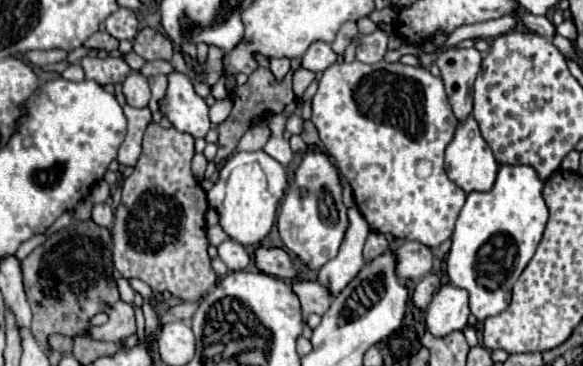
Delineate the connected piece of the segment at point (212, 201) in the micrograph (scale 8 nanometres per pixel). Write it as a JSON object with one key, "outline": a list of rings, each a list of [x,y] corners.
{"outline":[[[263,150],[235,152],[219,172],[213,188],[207,192],[207,200],[209,206],[217,210],[219,224],[233,240],[243,246],[257,246],[263,242],[263,238],[271,232],[275,224],[277,206],[285,194],[287,182],[287,168]]]}

